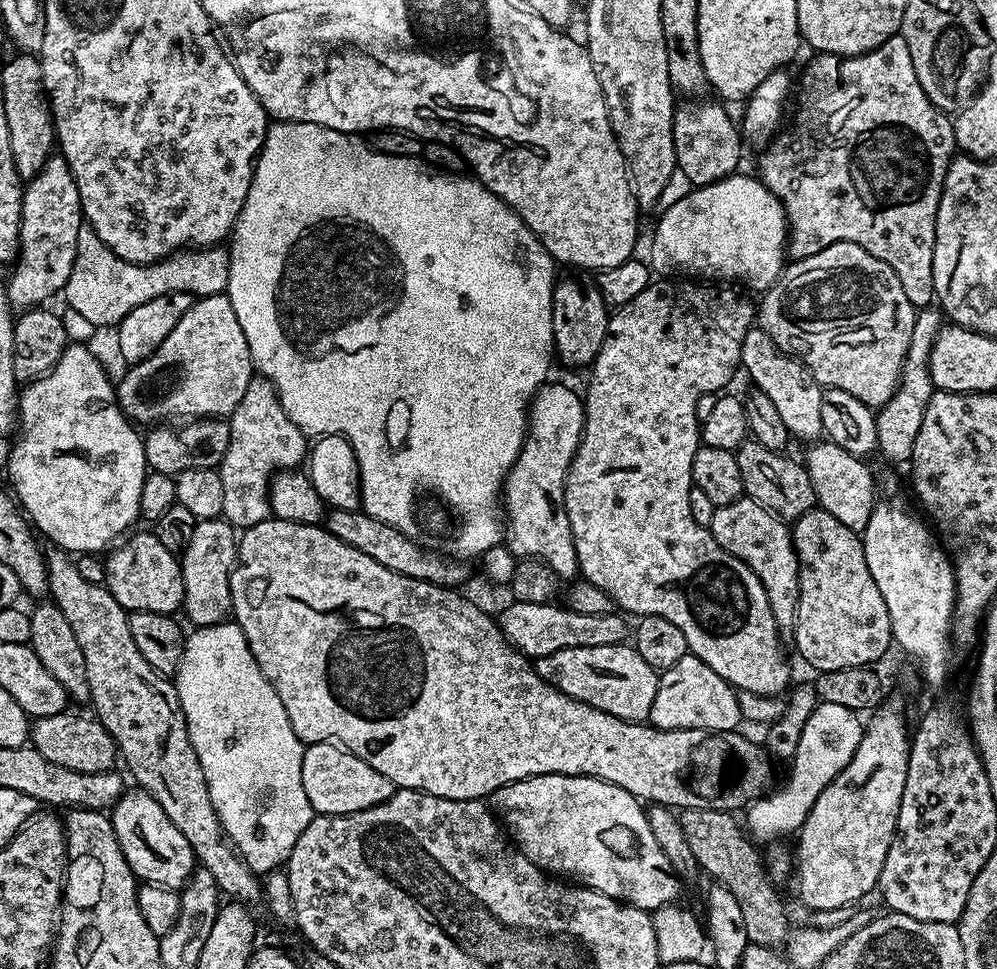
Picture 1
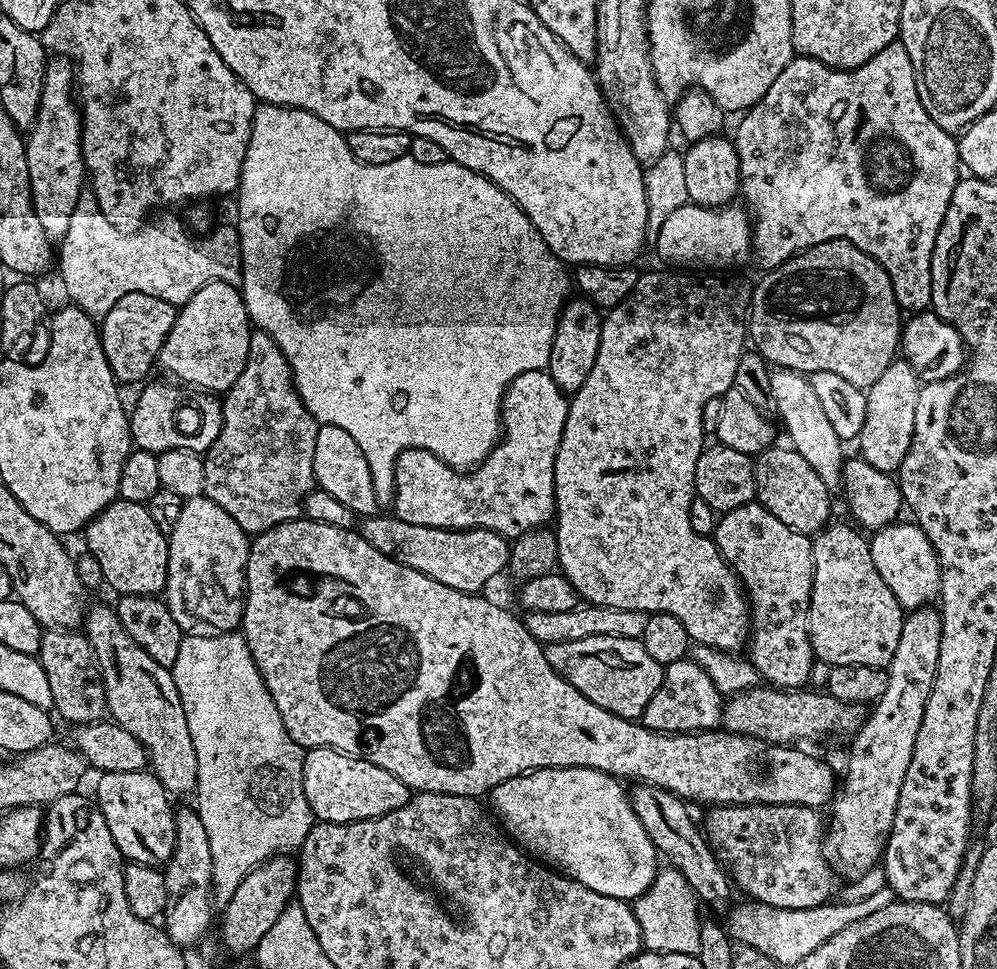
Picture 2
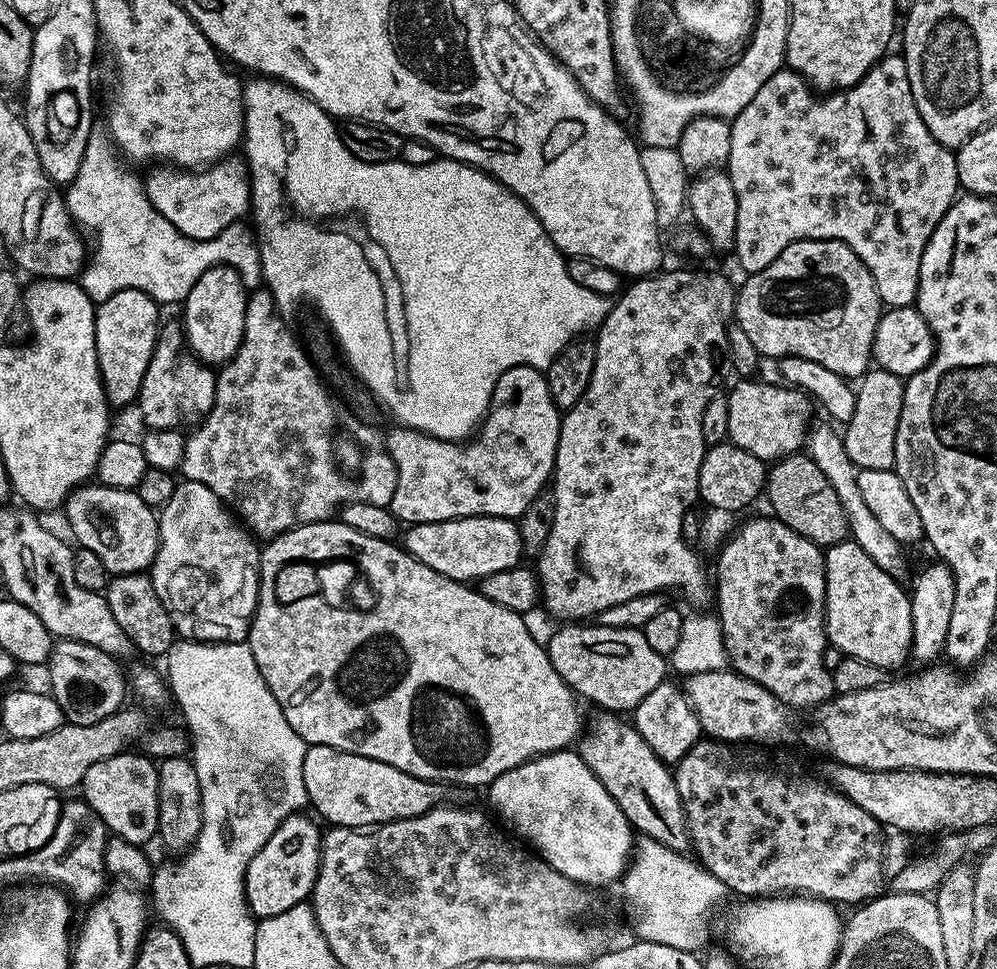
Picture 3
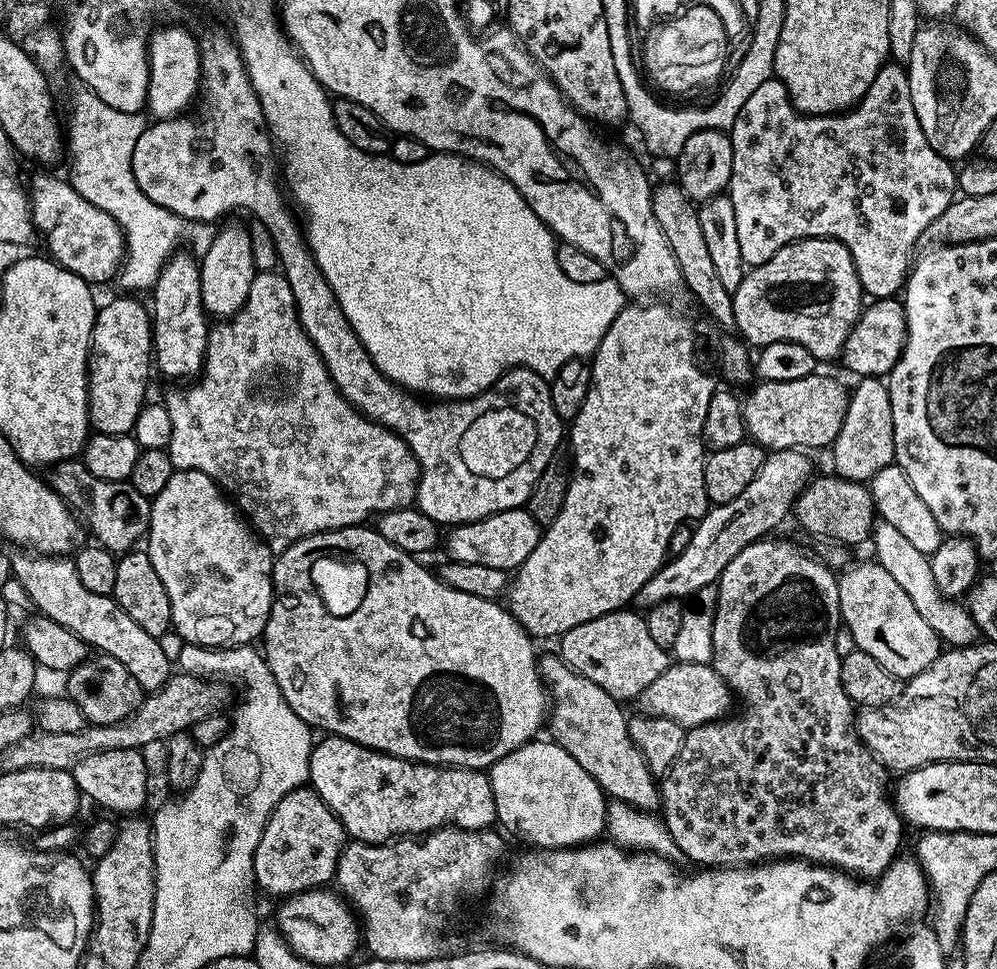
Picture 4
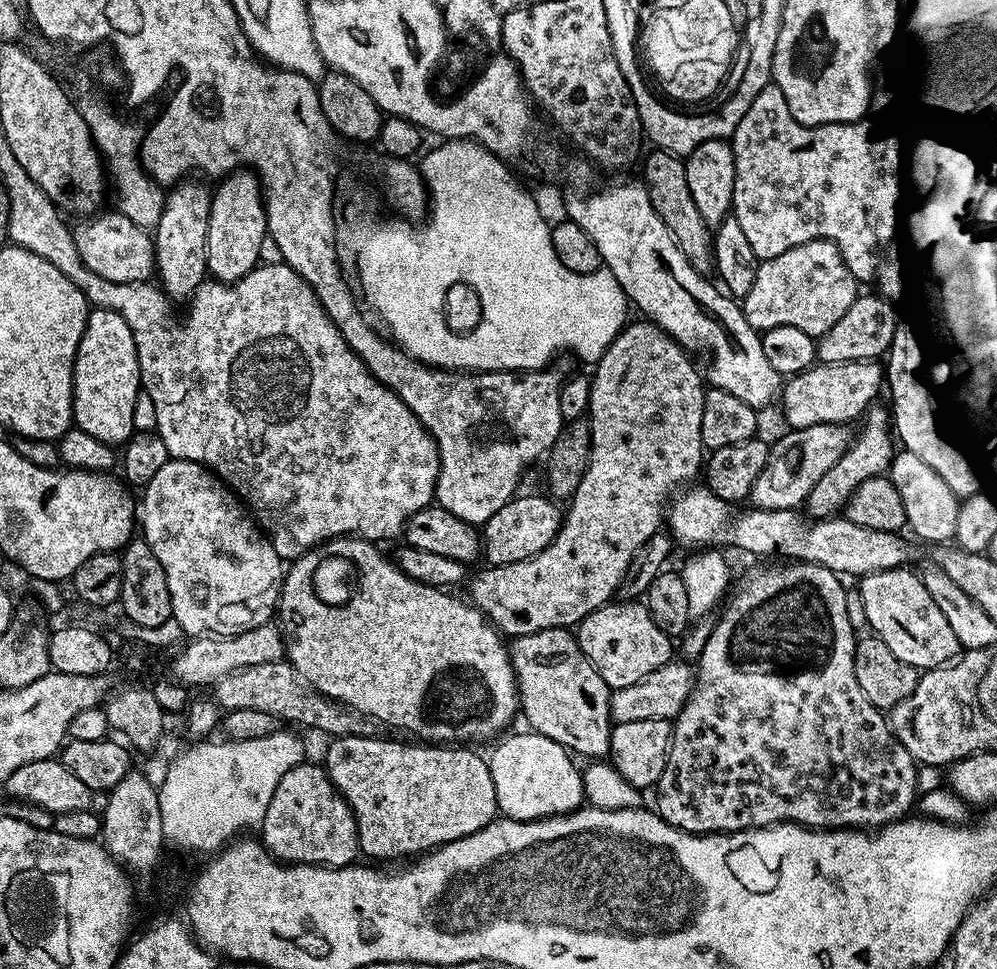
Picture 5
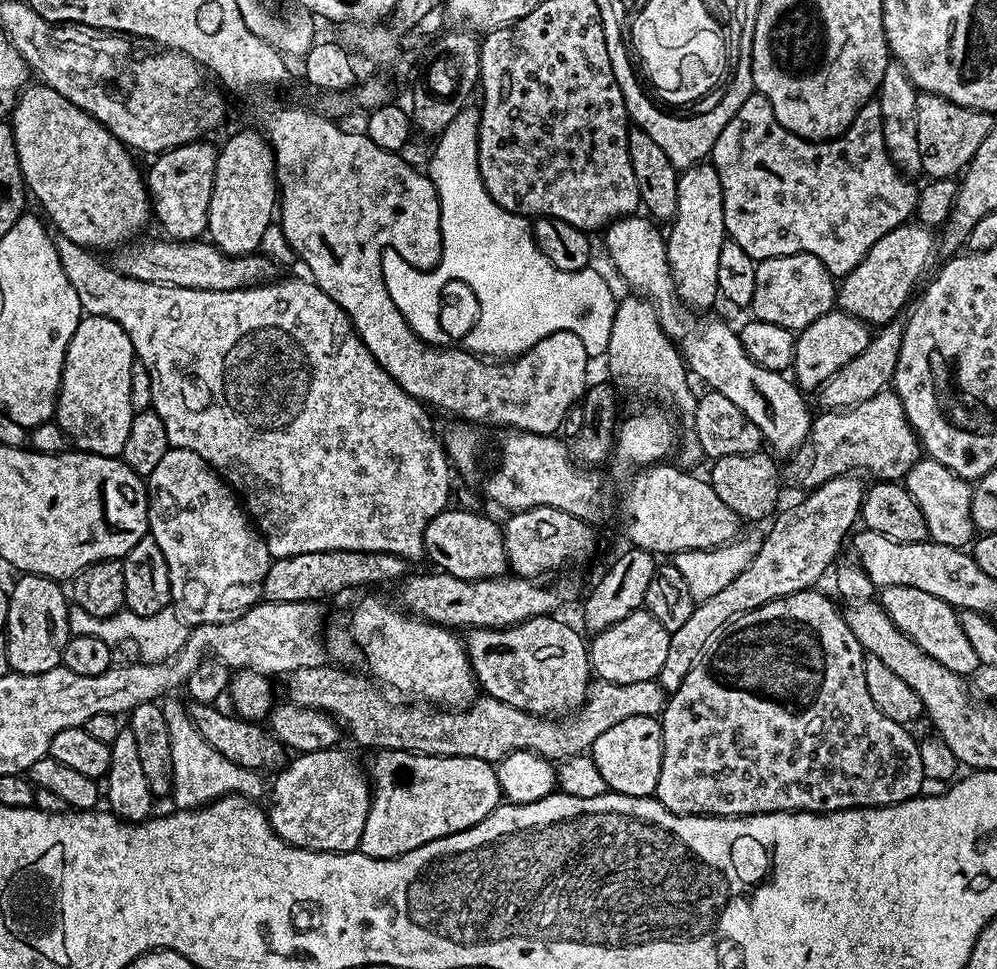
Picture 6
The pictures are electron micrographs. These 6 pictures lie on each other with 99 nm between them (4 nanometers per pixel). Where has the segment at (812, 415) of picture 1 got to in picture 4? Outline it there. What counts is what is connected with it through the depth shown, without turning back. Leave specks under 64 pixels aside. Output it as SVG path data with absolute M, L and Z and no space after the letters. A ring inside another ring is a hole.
M880 520L873 527L870 537L871 544L873 550L876 551L875 563L882 565L886 574L892 575L894 582L898 582L898 585L906 590L906 594L910 596L914 606L918 608L923 618L926 618L926 622L937 632L941 641L952 646L967 646L973 643L975 636L972 635L978 631L978 625L972 619L971 611L965 605L963 608L962 605L956 604L960 602L945 596L940 591L938 582L934 578L932 561L925 552L917 550L896 527L890 526L890 522L885 520Z

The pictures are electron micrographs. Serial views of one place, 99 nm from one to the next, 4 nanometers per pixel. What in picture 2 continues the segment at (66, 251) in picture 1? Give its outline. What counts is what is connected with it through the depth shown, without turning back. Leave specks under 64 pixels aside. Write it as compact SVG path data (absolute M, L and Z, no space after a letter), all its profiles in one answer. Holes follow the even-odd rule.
M49 59L48 68L44 71L42 102L38 102L36 121L26 136L26 162L30 170L32 205L38 214L38 222L42 222L42 230L46 230L49 240L59 242L66 234L70 214L80 193L86 188L82 124L74 95L74 68L67 59Z

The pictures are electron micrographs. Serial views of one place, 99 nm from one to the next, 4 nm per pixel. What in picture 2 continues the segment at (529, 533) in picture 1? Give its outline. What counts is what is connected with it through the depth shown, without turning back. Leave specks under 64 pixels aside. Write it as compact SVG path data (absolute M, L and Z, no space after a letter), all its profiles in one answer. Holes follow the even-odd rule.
M530 370L526 374L518 374L518 378L514 378L514 382L508 384L508 389L504 392L504 397L500 403L500 418L502 421L502 439L492 449L491 454L485 458L483 462L476 465L465 474L461 469L452 468L446 462L442 462L442 458L438 458L434 454L430 454L430 450L422 450L421 448L407 448L402 450L402 454L398 454L396 459L396 469L394 470L394 494L392 495L391 511L402 522L410 522L414 526L434 526L435 528L488 528L491 532L497 532L499 536L505 538L515 538L531 532L533 528L543 528L553 519L556 510L556 487L554 486L554 458L558 454L558 446L562 442L562 430L566 426L566 414L568 413L569 397L554 382L554 378L550 378L547 370Z

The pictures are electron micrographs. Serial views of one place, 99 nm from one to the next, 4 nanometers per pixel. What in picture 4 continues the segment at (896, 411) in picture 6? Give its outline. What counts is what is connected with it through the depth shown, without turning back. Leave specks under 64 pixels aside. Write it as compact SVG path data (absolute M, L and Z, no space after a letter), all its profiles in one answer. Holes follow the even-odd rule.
M799 448L786 450L772 450L767 453L762 462L762 470L734 498L725 504L709 507L709 512L692 529L690 544L681 553L673 555L656 571L638 590L634 601L640 610L649 610L664 600L695 597L703 587L715 585L719 581L722 570L746 550L755 540L765 539L784 519L789 519L793 511L796 498L804 491L806 485L813 479L812 460L807 451Z

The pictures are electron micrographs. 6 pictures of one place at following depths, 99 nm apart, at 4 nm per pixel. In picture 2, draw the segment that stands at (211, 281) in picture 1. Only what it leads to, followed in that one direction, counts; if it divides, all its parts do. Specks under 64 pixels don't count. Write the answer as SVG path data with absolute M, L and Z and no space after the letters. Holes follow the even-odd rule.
M91 189L80 193L78 203L70 214L66 234L58 244L58 268L62 284L69 300L75 307L98 320L107 314L118 299L126 293L148 294L162 301L175 304L178 308L186 303L194 293L211 281L222 281L240 287L241 284L241 242L240 233L231 223L217 225L205 234L191 234L172 214L162 214L147 221L132 232L122 231L102 214Z

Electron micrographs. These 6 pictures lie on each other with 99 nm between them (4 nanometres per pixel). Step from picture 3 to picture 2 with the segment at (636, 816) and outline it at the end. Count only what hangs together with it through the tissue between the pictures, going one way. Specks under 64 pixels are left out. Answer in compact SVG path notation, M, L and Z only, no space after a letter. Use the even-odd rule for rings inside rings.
M640 782L633 788L636 789L631 789L630 792L632 809L634 814L638 814L657 853L661 857L669 856L672 859L669 860L671 867L680 871L682 878L686 878L688 885L705 905L722 903L731 892L734 892L733 885L730 883L725 865L718 859L717 853L698 827L697 821L696 824L692 821L692 816L688 813L689 805L673 792L653 784Z

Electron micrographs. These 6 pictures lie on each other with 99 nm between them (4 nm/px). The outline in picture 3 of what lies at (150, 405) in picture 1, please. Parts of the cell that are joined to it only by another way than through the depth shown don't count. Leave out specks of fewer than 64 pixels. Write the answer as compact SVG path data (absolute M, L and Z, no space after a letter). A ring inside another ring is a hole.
M215 265L206 270L182 301L182 327L186 347L209 366L223 366L232 359L244 337L244 319L248 309L249 289L230 265Z

